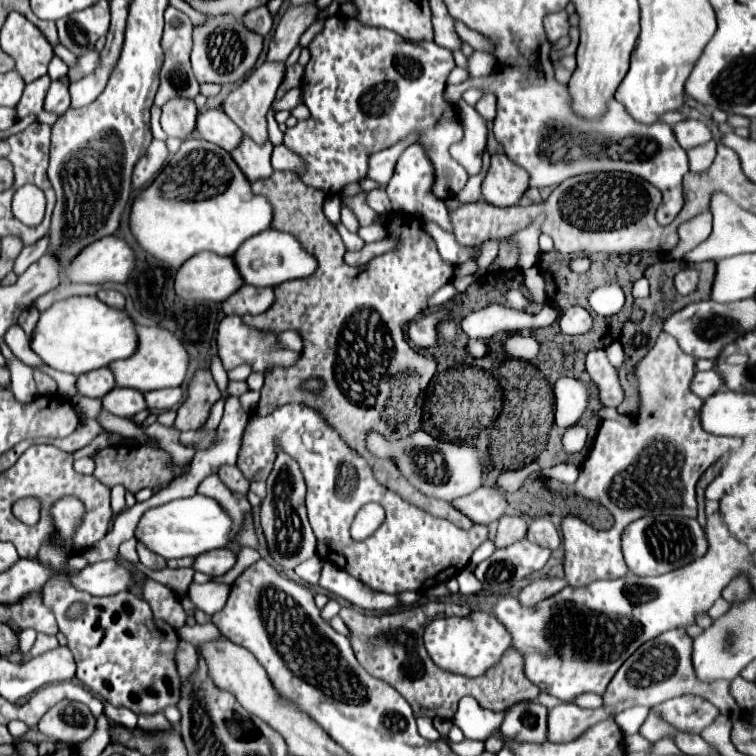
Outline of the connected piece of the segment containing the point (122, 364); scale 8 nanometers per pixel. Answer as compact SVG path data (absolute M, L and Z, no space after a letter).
M136 325L136 331L138 331L136 355L122 361L114 361L110 365L116 383L120 387L132 387L142 393L148 393L152 389L164 389L164 387L180 387L186 381L188 367L190 367L190 355L180 343L180 339L168 329L160 329L160 327Z

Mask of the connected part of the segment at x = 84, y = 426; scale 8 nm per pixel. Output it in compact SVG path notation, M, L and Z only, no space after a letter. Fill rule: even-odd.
M82 419L82 423L78 425L78 429L70 437L52 439L52 441L46 441L46 443L52 443L52 445L56 445L62 451L74 453L74 451L90 445L100 433L104 433L104 429L94 419Z

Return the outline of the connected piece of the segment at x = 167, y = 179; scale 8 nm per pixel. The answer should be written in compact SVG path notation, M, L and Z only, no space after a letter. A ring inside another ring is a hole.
M188 139L166 163L164 171L160 171L154 183L134 199L130 213L130 231L150 255L172 267L180 267L200 251L234 255L246 239L262 233L264 229L270 229L272 217L274 213L270 201L264 195L252 193L250 181L244 179L244 173L240 173L240 167L232 161L232 155L228 151L202 139Z

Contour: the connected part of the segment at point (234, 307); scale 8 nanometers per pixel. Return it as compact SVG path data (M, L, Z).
M242 285L240 291L236 291L222 303L222 309L226 315L258 315L268 311L270 305L274 305L274 301L274 287Z

